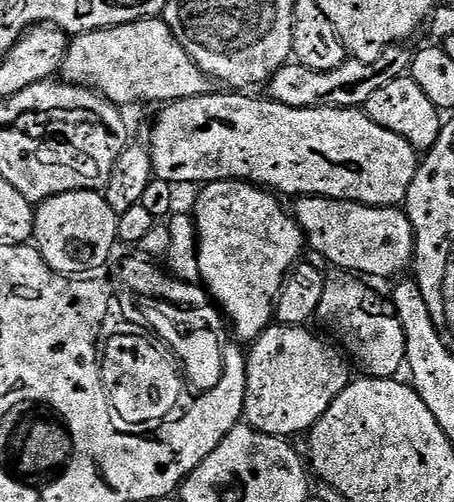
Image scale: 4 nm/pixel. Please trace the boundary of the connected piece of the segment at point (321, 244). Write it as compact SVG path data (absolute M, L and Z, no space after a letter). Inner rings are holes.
M301 196L299 197L299 199L295 201L295 204L296 204L296 208L294 207L294 215L296 217L296 222L297 224L300 225L301 228L303 228L304 235L306 237L307 243L310 245L311 251L313 248L313 250L316 251L318 255L325 256L325 258L328 259L330 263L337 264L338 267L344 268L340 270L343 270L345 273L359 274L361 277L364 277L364 278L367 278L366 276L396 276L396 275L397 275L396 277L399 277L401 274L404 274L404 273L399 274L399 272L404 272L407 270L407 268L409 271L409 269L413 267L414 253L416 250L416 235L413 234L412 232L412 223L410 222L410 218L408 217L407 211L401 210L399 207L396 207L396 206L393 206L391 208L371 208L371 206L368 204L355 204L354 202L350 202L349 200L327 200L325 196Z

